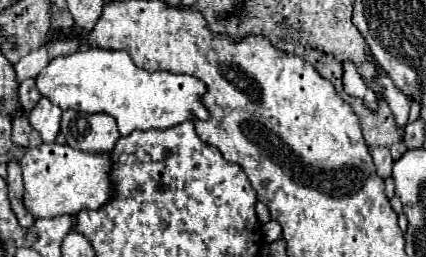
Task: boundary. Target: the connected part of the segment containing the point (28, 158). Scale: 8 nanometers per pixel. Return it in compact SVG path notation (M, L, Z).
M42 143L24 153L22 161L24 175L24 205L34 217L58 217L58 215L78 215L82 209L100 209L110 203L116 195L114 183L110 179L112 173L112 157L110 153L84 153L80 149L72 149L70 145L58 143Z

